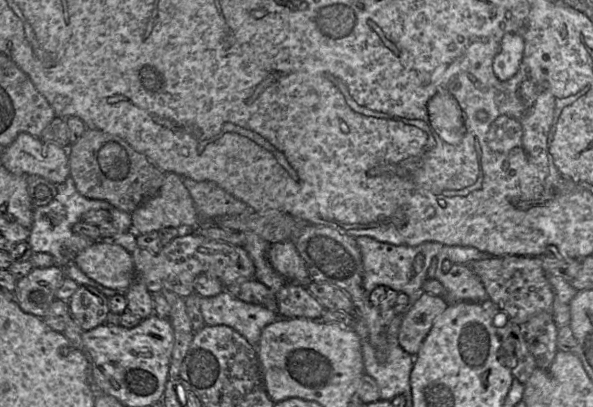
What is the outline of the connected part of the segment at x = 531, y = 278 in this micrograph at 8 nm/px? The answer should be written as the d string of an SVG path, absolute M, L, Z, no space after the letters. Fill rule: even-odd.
M506 255L476 260L464 265L468 265L480 278L489 299L513 322L523 325L540 312L548 312L552 315L555 294L540 257Z

